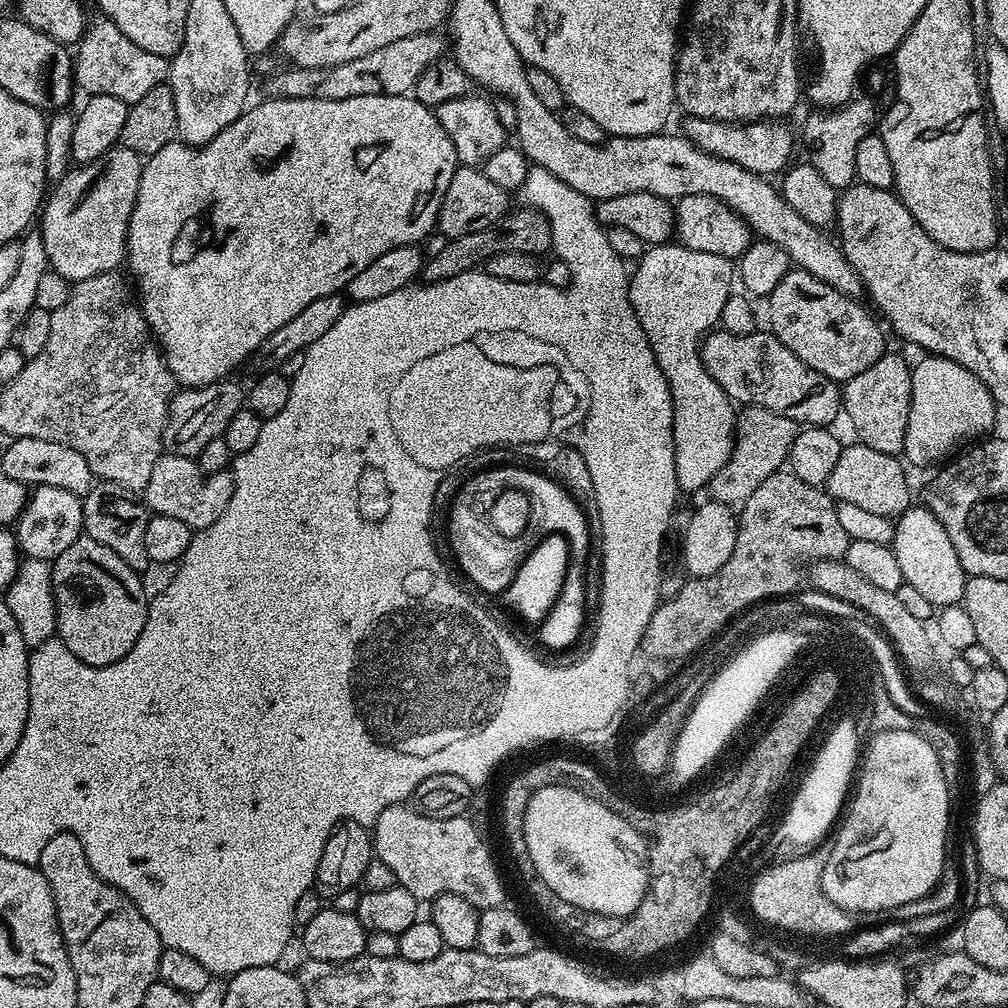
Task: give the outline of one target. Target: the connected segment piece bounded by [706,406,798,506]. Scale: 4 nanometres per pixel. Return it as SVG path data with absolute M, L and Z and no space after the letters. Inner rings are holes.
M755 406L745 407L738 416L738 435L732 446L730 458L726 462L726 466L722 466L722 470L718 470L718 474L714 474L714 478L709 482L706 489L707 495L720 504L729 506L744 504L746 498L750 498L750 494L754 494L754 490L758 490L758 486L762 486L762 482L766 482L766 478L770 478L770 474L779 472L785 467L788 451L796 438L797 431L798 425L782 414L774 414L770 410Z

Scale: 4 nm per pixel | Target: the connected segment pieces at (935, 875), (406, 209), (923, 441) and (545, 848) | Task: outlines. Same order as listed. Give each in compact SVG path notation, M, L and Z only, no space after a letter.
M910 730L877 732L871 739L873 740L869 742L868 749L863 749L858 779L855 781L850 803L843 813L842 823L835 829L836 841L832 844L832 853L827 853L820 878L826 898L830 898L830 901L842 910L855 914L884 914L890 908L914 902L932 891L940 880L946 849L950 844L950 801L947 796L946 778L943 777L942 766L934 746Z
M412 94L398 96L381 95L375 98L346 101L265 99L263 103L264 108L249 107L245 115L238 117L238 119L230 126L226 126L226 130L222 134L218 134L207 146L179 146L180 148L176 148L177 146L169 146L163 148L159 154L151 157L150 162L143 165L142 178L138 182L136 211L130 214L130 222L128 223L126 268L129 268L129 270L136 275L136 284L134 280L134 292L142 301L144 317L152 329L153 336L156 337L159 343L160 353L166 357L168 369L171 370L173 378L178 382L182 382L183 387L185 388L201 388L213 380L225 379L226 374L232 374L232 371L234 371L243 360L245 363L245 361L251 357L252 353L255 352L256 348L262 346L264 340L270 338L270 334L274 330L278 330L280 324L287 322L289 316L293 316L302 311L302 306L310 306L310 302L314 298L322 298L329 294L339 293L341 289L352 281L352 276L358 274L358 270L364 268L369 260L378 258L378 254L386 254L386 250L394 250L398 246L406 246L407 244L419 245L421 243L420 240L426 239L431 232L433 234L434 229L437 227L437 220L439 218L439 210L442 206L443 196L446 194L447 187L450 185L450 180L454 177L458 167L454 142L450 142L446 130L442 130L442 126L438 122L435 111L433 111L431 107L416 100L416 97Z
M928 354L923 358L925 360L912 364L910 422L906 426L906 442L902 453L909 465L917 464L920 468L935 460L943 461L969 442L991 433L988 431L995 426L998 413L996 399L990 390L986 390L975 372L966 370L966 366L958 366L958 362L947 360L945 356Z
M560 785L546 786L544 789L538 790L529 798L529 804L526 806L524 840L525 850L529 854L530 862L533 863L539 883L548 886L554 894L558 894L559 898L565 899L566 902L570 902L573 906L581 907L583 910L596 911L598 914L627 918L635 912L644 895L648 893L648 841L640 835L640 831L633 824L624 819L619 812L614 811L603 800L595 800L592 797L579 793L578 790L568 789L566 786Z

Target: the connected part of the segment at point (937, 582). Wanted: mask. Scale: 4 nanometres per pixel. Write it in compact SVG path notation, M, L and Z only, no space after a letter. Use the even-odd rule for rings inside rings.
M910 506L895 521L896 533L890 545L892 553L898 558L898 566L902 566L904 582L914 586L914 590L920 591L933 606L959 604L964 599L966 573L958 554L954 550L954 542L950 542L950 534L946 534L942 522L938 522L938 518L934 518L934 514L928 507L916 507Z

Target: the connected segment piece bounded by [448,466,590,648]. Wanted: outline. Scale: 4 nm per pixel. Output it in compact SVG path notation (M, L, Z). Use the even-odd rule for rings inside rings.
M495 466L489 472L472 476L460 488L452 500L452 513L448 516L448 540L460 568L484 592L503 593L511 583L515 572L540 540L548 535L560 533L571 548L571 564L561 588L560 597L548 611L548 616L539 625L540 636L548 648L568 648L580 636L584 628L584 559L588 556L588 517L576 505L575 500L560 485L531 468L517 466Z

